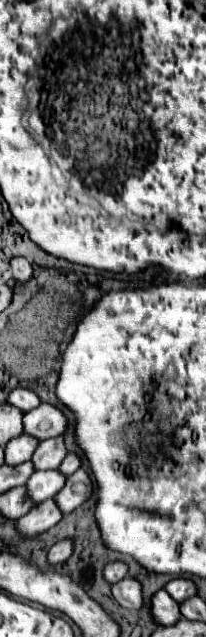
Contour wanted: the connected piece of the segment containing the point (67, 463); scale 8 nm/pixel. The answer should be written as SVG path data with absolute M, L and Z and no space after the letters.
M70 453L64 461L62 461L62 465L58 467L64 475L70 475L70 473L74 473L76 469L80 469L82 467L82 457L78 455L78 453Z

